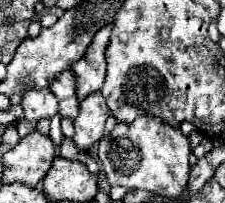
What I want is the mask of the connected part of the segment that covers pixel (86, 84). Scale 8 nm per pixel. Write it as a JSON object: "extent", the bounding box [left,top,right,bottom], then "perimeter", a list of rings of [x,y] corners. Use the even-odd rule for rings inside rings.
{"extent":[70,24,112,100],"perimeter":[[[110,24],[104,26],[102,30],[98,30],[98,34],[94,36],[86,54],[78,62],[72,62],[72,66],[70,66],[70,70],[76,74],[78,100],[84,100],[88,94],[98,92],[104,84],[104,76],[106,76],[104,54],[106,54],[106,46],[110,40],[110,30],[112,30]]]}

